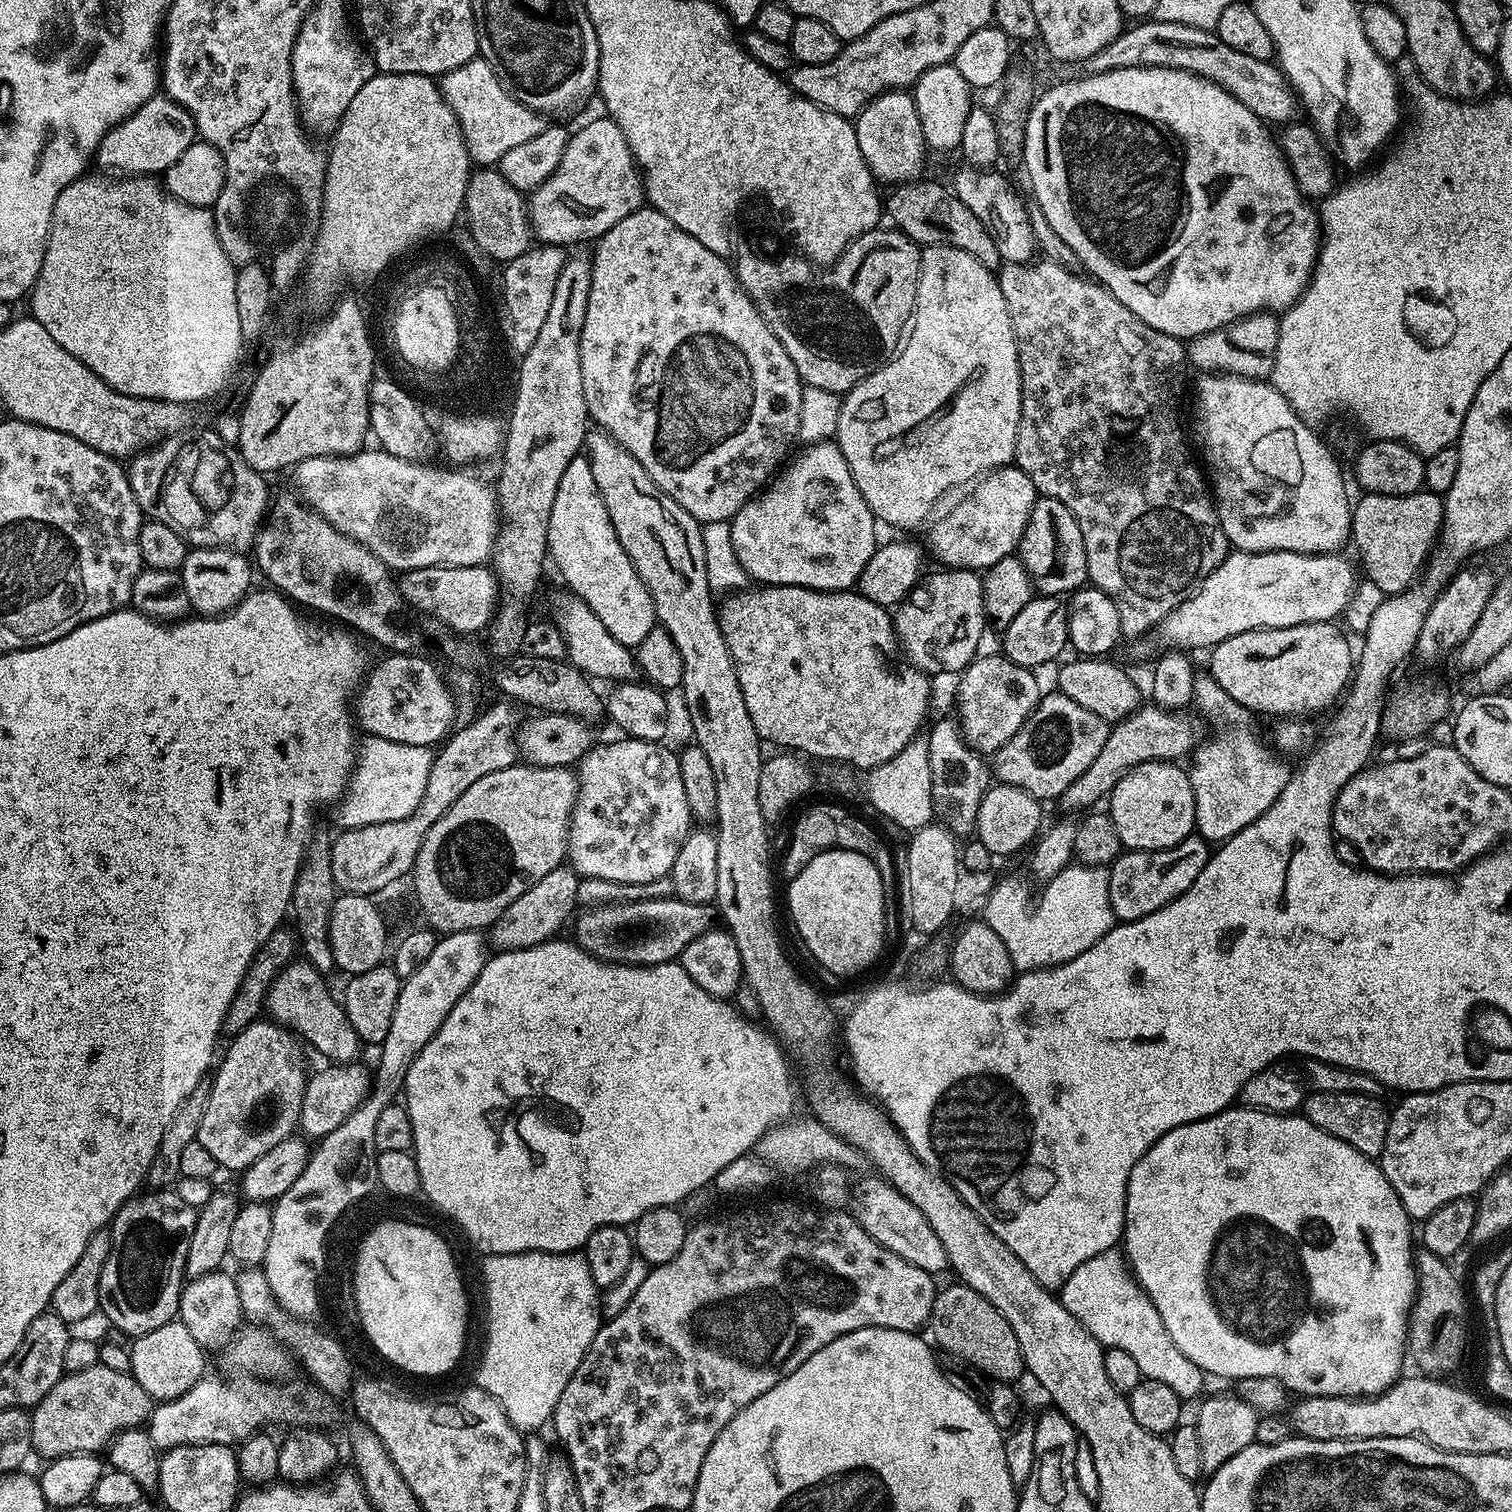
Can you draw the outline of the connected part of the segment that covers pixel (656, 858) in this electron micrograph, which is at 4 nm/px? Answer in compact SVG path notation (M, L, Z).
M619 738L613 744L597 743L584 755L578 765L580 773L581 788L576 797L576 809L573 812L572 827L568 843L567 859L571 867L580 873L581 877L593 876L594 878L606 878L610 882L626 882L627 884L645 884L655 880L665 879L671 873L674 866L674 858L678 858L678 850L682 850L684 840L688 833L693 831L694 817L690 810L690 802L686 800L686 789L682 786L682 770L680 769L680 758L675 751L671 752L660 742L650 740L633 740L631 738Z

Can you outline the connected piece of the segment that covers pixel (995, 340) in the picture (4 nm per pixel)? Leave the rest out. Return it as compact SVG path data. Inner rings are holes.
M928 246L920 254L920 277L916 291L916 305L912 311L910 327L903 337L898 351L884 361L875 372L865 380L859 380L840 402L838 426L834 442L846 458L846 466L850 466L850 474L866 502L872 515L881 525L889 524L892 528L916 528L932 512L932 507L947 494L951 488L964 484L967 480L975 481L985 474L1011 465L1016 459L1016 435L1022 414L1022 382L1020 381L1020 363L1018 362L1018 346L1016 331L1010 318L1010 310L1006 306L1006 298L1002 298L1000 281L997 273L991 268L982 266L974 254L966 254L966 250Z

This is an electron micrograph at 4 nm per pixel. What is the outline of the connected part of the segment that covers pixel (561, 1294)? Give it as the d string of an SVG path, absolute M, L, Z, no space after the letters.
M579 1251L575 1252L519 1252L518 1254L502 1254L502 1258L490 1260L486 1267L486 1276L483 1283L488 1285L488 1345L484 1348L484 1361L480 1364L480 1373L474 1377L475 1383L484 1391L491 1394L500 1408L506 1414L506 1418L522 1434L535 1433L538 1428L551 1421L552 1415L556 1412L558 1398L562 1398L562 1390L566 1390L566 1384L570 1378L574 1378L574 1370L582 1362L586 1350L590 1350L590 1342L598 1334L602 1323L602 1292L597 1288L594 1278L590 1274L588 1259Z

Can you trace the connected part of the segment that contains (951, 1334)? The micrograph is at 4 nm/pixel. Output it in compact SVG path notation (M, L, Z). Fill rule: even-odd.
M955 1282L949 1288L941 1287L932 1303L930 1317L931 1339L948 1352L961 1356L980 1372L992 1376L996 1382L1015 1382L1026 1371L1024 1355L1018 1346L1018 1334L1006 1322L1006 1318L982 1294L978 1294L963 1282Z

